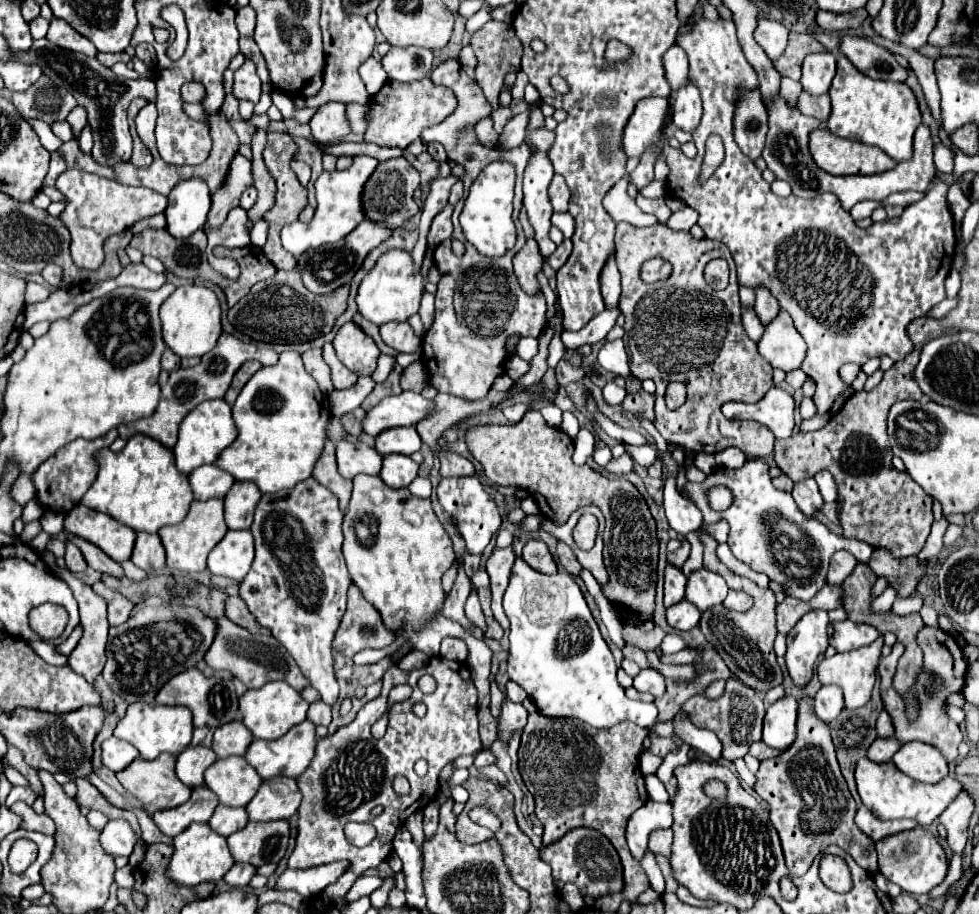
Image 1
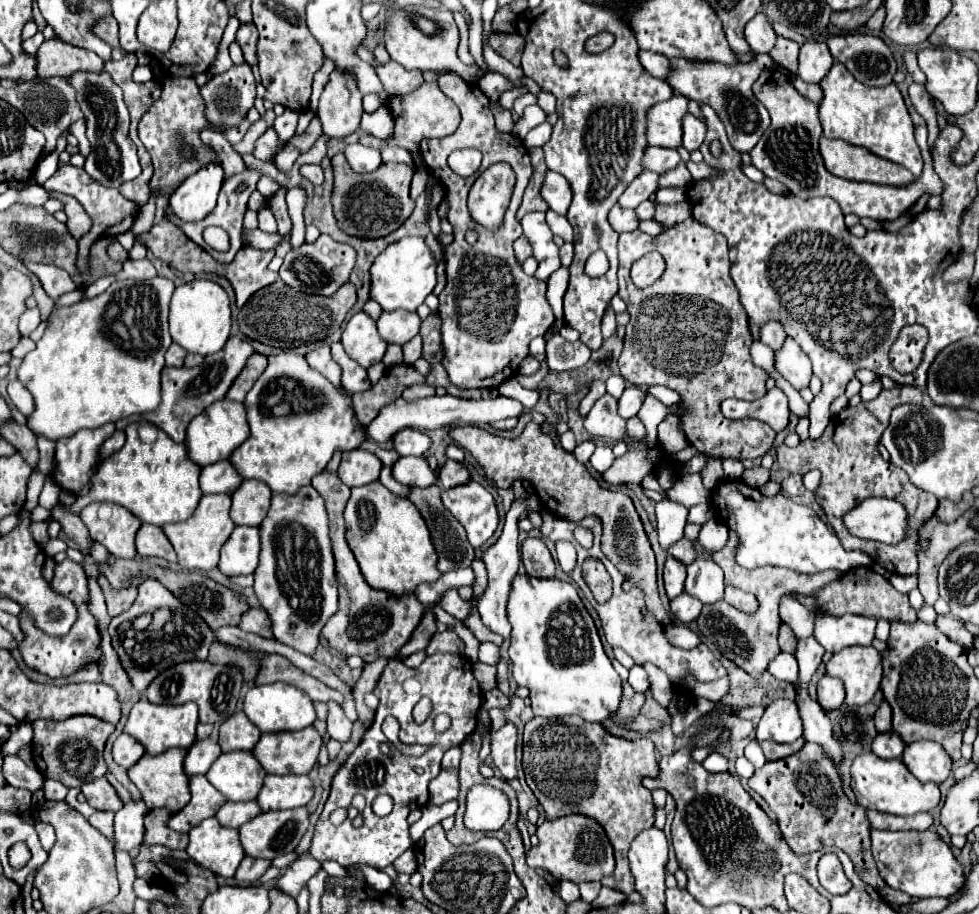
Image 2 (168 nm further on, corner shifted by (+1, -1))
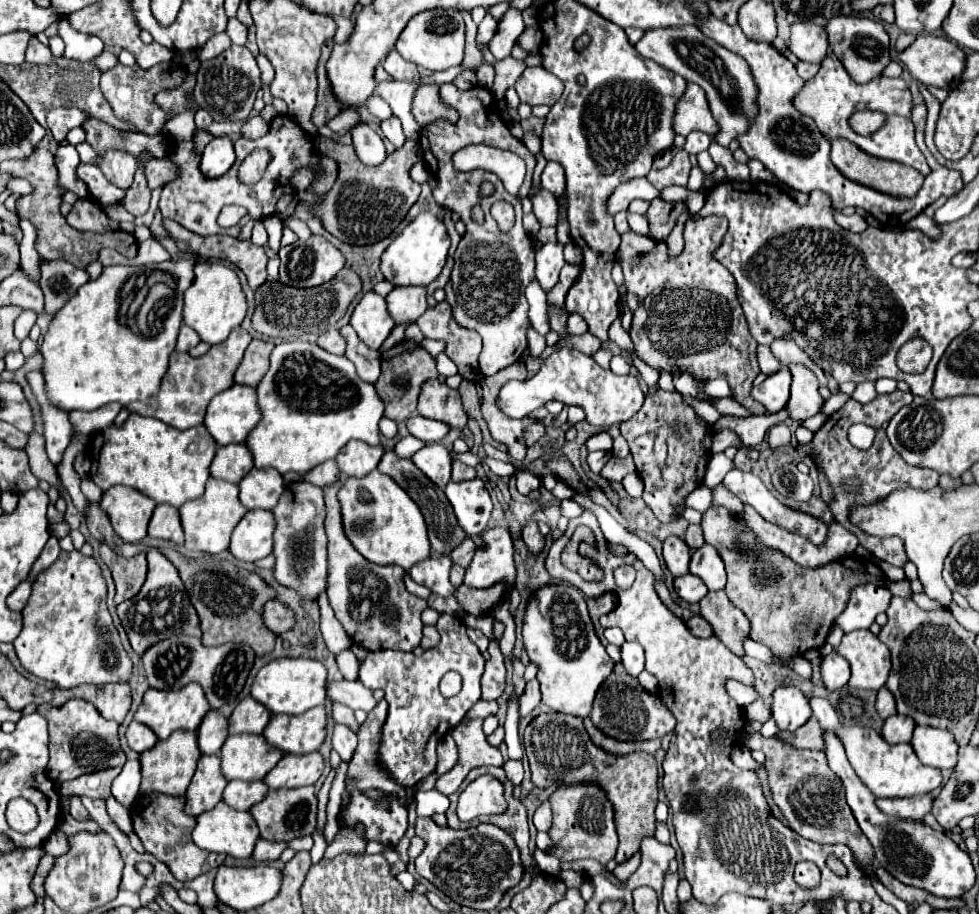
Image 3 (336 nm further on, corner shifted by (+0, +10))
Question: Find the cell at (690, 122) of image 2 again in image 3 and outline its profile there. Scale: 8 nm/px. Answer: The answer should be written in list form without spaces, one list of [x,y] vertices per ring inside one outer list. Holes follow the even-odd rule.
[[[693,131],[693,133],[687,135],[687,143],[685,143],[683,149],[685,149],[689,155],[697,155],[697,153],[709,149],[709,145],[711,145],[711,137],[709,137],[709,135],[705,135],[705,133],[701,133],[701,131]]]

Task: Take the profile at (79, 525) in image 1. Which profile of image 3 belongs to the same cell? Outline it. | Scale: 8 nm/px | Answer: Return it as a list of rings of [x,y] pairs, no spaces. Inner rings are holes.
[[[117,485],[103,493],[99,505],[111,519],[115,533],[127,543],[137,543],[147,537],[147,525],[157,503],[133,487]]]

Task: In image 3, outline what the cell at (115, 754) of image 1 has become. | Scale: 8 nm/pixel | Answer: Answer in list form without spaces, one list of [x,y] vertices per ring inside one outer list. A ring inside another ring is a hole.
[[[133,721],[129,727],[127,727],[127,741],[129,741],[129,747],[137,753],[143,753],[147,749],[151,749],[155,743],[157,743],[157,735],[143,723],[137,723]]]

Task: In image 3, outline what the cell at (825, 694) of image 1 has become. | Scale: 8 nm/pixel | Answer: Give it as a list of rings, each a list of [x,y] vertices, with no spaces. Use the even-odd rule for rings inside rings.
[[[833,651],[827,657],[823,657],[821,675],[823,675],[823,683],[827,689],[831,689],[831,691],[841,689],[849,681],[849,663],[845,661],[845,657],[841,657],[837,651]]]

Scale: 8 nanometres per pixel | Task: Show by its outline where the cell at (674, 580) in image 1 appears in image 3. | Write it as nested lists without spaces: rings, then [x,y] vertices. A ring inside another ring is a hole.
[[[671,535],[663,541],[663,559],[667,563],[667,569],[673,573],[673,577],[681,577],[689,573],[689,545],[677,535]]]

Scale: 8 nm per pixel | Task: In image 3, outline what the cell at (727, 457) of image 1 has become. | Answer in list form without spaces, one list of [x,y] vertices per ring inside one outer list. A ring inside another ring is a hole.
[[[723,453],[711,455],[711,461],[709,461],[709,465],[707,465],[707,475],[705,475],[705,481],[703,481],[703,483],[709,485],[709,487],[717,487],[717,485],[723,481],[725,473],[731,471],[733,467],[735,467],[733,461],[727,459]]]

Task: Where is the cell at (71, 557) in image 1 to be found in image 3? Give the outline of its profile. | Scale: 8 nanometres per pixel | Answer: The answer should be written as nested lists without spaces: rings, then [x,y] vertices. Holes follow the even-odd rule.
[[[63,551],[59,559],[37,577],[29,603],[23,609],[23,631],[13,641],[21,667],[35,677],[57,683],[59,689],[77,687],[81,683],[93,683],[93,685],[129,683],[133,663],[127,651],[121,647],[119,633],[113,625],[105,597],[107,597],[107,583],[99,563],[93,557],[85,557],[79,551],[71,553]]]

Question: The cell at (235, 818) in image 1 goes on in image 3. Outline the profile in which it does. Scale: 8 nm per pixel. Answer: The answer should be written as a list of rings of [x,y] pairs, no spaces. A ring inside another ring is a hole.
[[[231,781],[223,791],[223,801],[237,811],[249,811],[267,791],[269,787],[263,781]]]

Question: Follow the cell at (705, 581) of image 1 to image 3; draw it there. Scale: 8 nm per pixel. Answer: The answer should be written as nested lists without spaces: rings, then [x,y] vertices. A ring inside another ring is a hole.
[[[707,543],[691,555],[689,571],[691,571],[693,575],[701,577],[709,591],[719,591],[719,589],[725,587],[727,577],[725,577],[723,561],[721,561],[717,549],[713,549],[713,547],[707,545]]]

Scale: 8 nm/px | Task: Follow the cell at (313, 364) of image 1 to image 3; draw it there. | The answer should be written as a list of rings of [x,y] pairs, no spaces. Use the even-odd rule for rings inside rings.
[[[331,329],[327,333],[323,333],[319,339],[317,339],[317,345],[323,347],[325,351],[329,353],[337,353],[337,355],[343,355],[345,353],[345,339],[341,337],[341,333],[337,329]]]

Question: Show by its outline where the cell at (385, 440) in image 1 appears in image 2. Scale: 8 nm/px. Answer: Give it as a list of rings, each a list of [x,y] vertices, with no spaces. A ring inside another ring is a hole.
[[[404,428],[392,438],[392,448],[400,456],[424,456],[430,444],[430,438],[416,428]]]

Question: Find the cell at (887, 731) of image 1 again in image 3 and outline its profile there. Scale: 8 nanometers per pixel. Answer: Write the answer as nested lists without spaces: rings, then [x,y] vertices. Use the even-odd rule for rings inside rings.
[[[881,687],[881,689],[879,689],[875,707],[877,707],[879,717],[883,717],[883,719],[887,719],[887,717],[891,717],[891,715],[897,713],[897,709],[895,709],[895,699],[893,699],[893,695],[891,695],[891,691],[889,691],[887,687]]]

